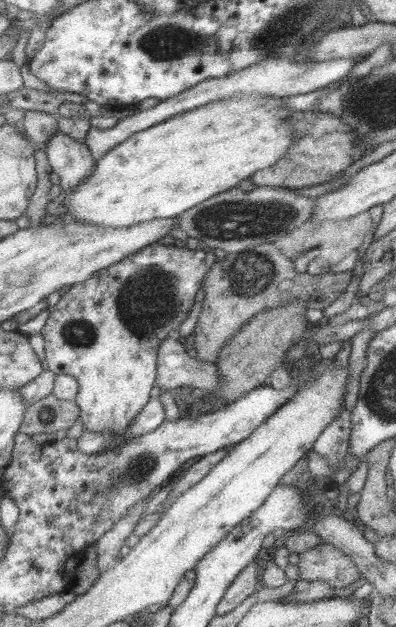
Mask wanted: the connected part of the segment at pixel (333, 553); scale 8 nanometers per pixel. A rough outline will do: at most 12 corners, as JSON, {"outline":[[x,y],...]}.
{"outline":[[328,542],[301,554],[301,579],[348,587],[363,577]]}

